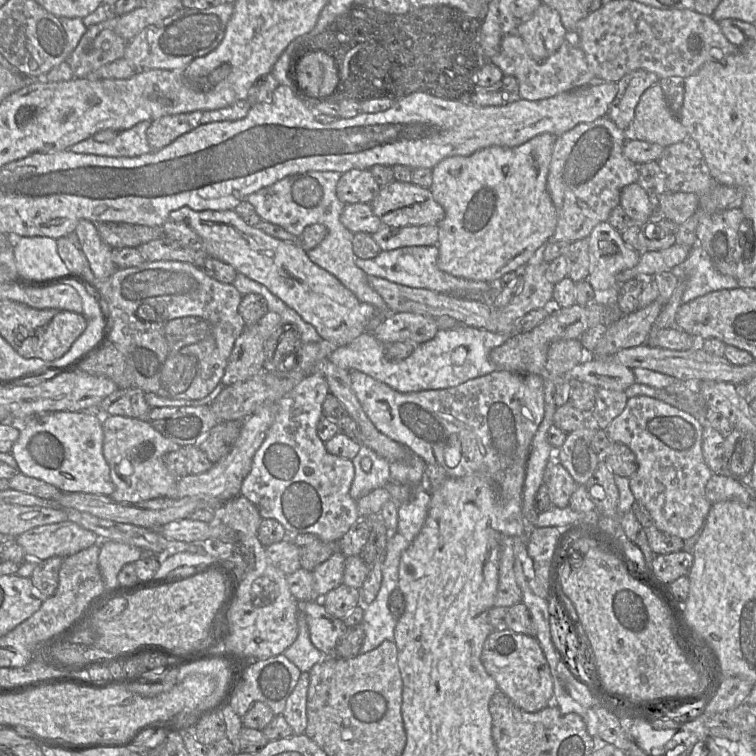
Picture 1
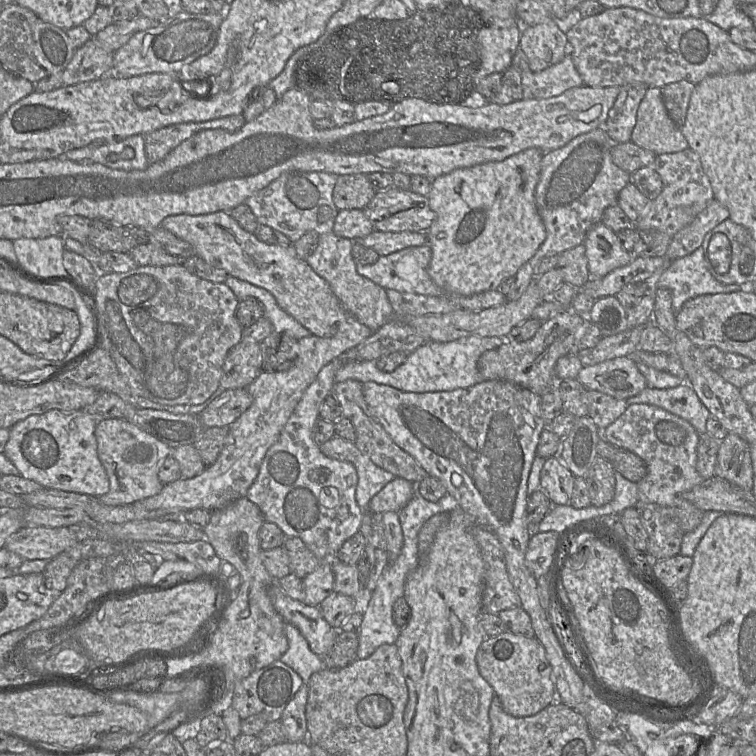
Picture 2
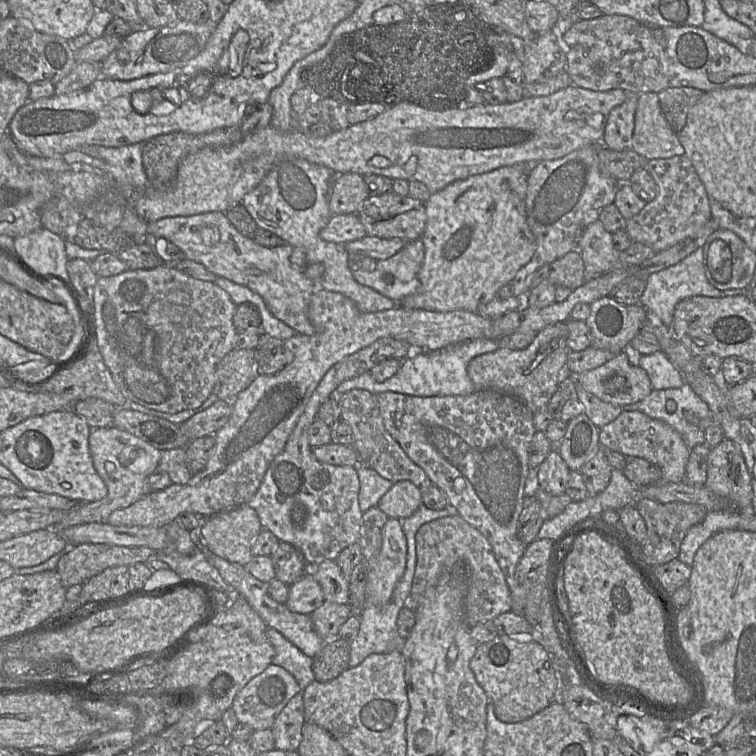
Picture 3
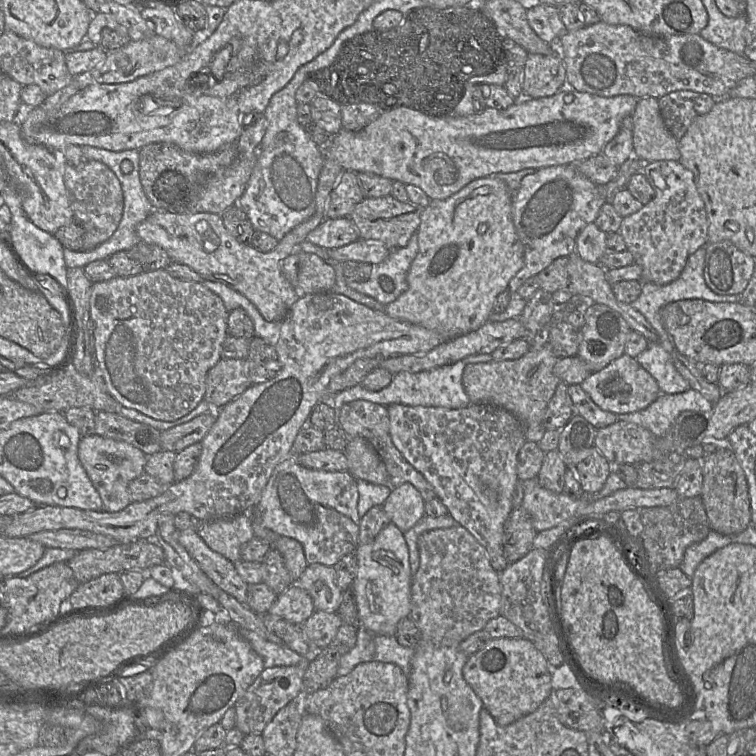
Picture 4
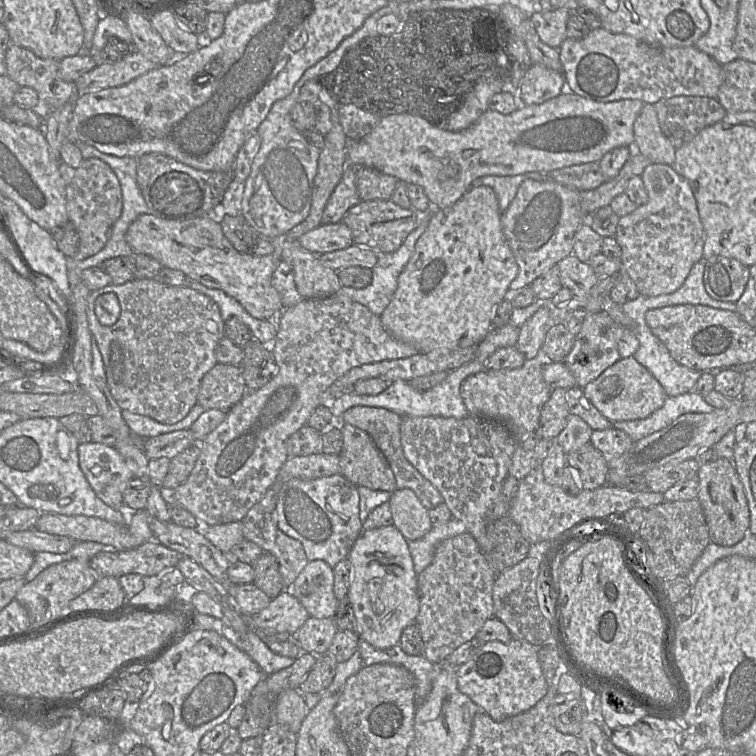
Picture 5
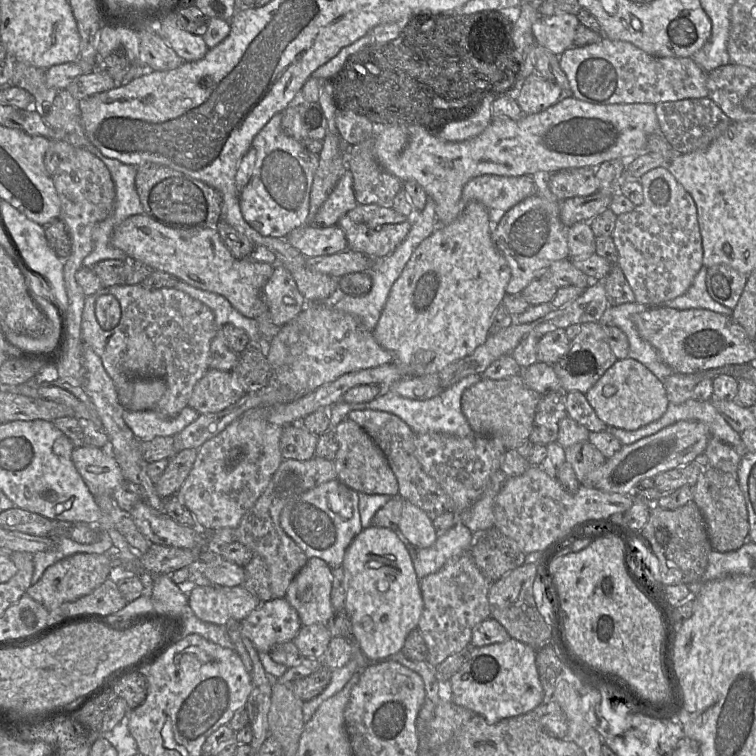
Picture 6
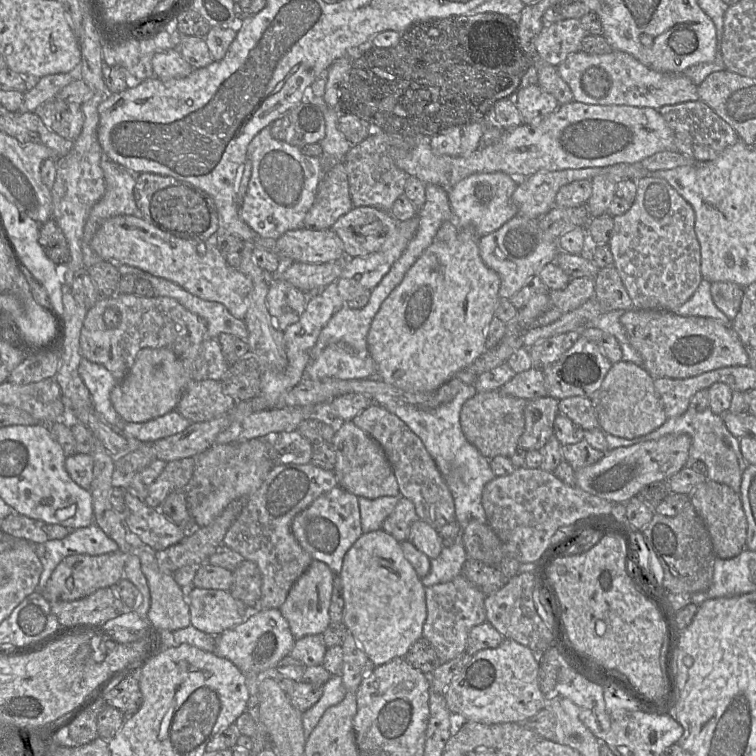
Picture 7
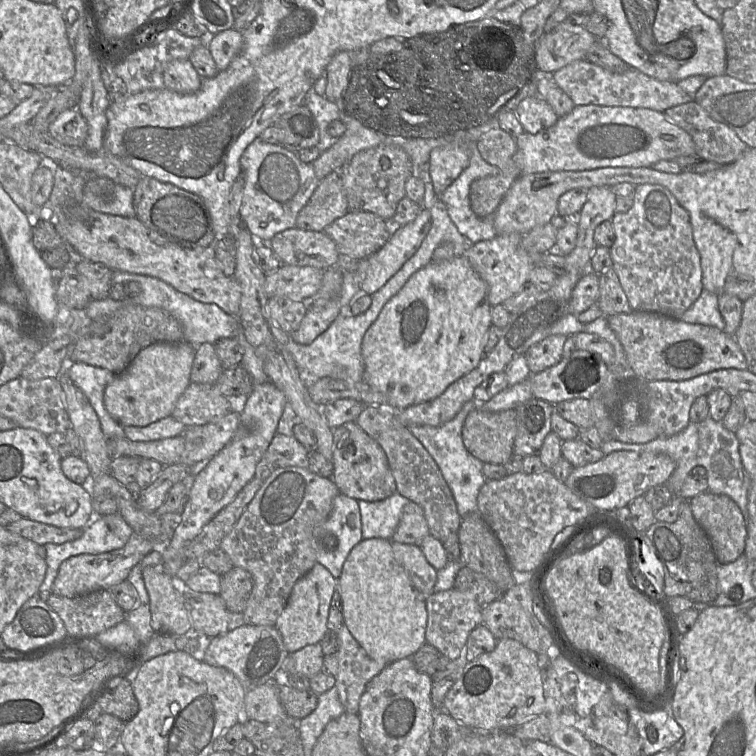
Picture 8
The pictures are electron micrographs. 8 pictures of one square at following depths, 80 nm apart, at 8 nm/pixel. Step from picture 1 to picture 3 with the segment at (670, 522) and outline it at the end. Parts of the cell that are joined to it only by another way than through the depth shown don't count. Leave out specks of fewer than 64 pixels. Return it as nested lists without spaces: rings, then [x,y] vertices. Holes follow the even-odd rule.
[[[623,411],[614,421],[600,429],[599,441],[602,448],[656,464],[661,469],[663,482],[679,483],[685,480],[690,449],[682,436],[663,421],[650,418],[640,411]]]

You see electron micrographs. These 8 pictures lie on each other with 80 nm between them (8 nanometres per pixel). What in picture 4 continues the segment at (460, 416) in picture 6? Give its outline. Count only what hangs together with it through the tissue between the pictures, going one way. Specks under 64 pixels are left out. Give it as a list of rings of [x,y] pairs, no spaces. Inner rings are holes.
[[[476,354],[468,356],[454,364],[439,367],[433,370],[419,373],[399,372],[394,375],[391,383],[380,391],[370,391],[365,389],[361,384],[345,389],[325,397],[323,403],[329,404],[336,410],[337,424],[339,410],[346,403],[355,400],[366,400],[383,406],[392,404],[403,404],[407,406],[424,406],[424,407],[441,407],[447,409],[460,409],[468,407],[471,402],[463,386],[463,372],[465,367],[475,363],[485,363],[492,361],[492,354]]]

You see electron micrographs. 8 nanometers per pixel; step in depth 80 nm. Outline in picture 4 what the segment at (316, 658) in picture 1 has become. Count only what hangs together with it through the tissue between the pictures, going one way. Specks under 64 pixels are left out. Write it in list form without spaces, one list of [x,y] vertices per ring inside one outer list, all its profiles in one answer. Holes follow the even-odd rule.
[[[234,627],[239,635],[263,659],[265,668],[294,666],[304,659],[302,655],[290,649],[283,642],[269,641],[252,630]]]

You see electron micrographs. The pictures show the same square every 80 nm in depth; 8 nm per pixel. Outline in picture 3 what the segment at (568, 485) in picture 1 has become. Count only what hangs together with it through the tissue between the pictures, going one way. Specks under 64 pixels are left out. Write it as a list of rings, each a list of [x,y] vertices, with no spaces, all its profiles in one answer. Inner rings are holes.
[[[552,450],[537,468],[537,480],[541,489],[554,496],[564,495],[570,469],[561,458],[559,450]]]

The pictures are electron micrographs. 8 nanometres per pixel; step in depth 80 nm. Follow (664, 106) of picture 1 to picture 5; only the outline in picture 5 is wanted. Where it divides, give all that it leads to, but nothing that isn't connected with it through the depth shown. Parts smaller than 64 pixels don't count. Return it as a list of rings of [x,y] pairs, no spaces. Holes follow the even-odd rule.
[[[644,103],[634,126],[634,151],[649,158],[653,163],[671,165],[676,148],[663,133],[653,104]]]

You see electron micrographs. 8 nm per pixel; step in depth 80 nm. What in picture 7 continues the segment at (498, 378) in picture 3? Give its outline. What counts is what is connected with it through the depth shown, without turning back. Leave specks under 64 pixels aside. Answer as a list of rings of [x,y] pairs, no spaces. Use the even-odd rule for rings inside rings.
[[[499,390],[477,392],[462,406],[460,424],[466,439],[486,458],[511,458],[525,430],[524,409],[529,400],[508,396]]]

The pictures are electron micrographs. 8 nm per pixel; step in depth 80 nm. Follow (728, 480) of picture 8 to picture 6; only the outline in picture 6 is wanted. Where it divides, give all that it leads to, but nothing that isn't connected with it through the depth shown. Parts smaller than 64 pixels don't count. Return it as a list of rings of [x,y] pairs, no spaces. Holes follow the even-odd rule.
[[[690,398],[684,403],[678,405],[669,402],[666,412],[661,418],[637,430],[627,431],[608,426],[605,431],[614,435],[622,445],[628,445],[644,437],[651,436],[678,421],[697,421],[705,424],[709,431],[709,440],[703,453],[705,466],[737,475],[741,459],[747,450],[742,443],[740,434],[724,420],[710,401],[698,401]]]

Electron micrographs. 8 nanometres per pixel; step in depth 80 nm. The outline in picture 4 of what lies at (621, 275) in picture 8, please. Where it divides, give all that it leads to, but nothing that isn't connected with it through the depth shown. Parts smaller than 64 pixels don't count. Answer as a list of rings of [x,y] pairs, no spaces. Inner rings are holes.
[[[679,161],[645,162],[641,171],[655,195],[639,211],[622,219],[619,233],[634,257],[634,264],[642,268],[641,281],[666,285],[680,276],[688,257],[708,243],[708,218],[693,173]]]

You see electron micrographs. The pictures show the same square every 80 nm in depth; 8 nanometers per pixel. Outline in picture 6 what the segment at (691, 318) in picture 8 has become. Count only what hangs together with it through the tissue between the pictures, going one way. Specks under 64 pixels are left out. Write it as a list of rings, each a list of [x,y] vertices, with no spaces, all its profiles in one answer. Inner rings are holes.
[[[702,266],[689,289],[683,295],[665,302],[663,306],[677,310],[707,309],[731,317],[733,310],[714,301],[708,294],[706,274],[707,268]]]

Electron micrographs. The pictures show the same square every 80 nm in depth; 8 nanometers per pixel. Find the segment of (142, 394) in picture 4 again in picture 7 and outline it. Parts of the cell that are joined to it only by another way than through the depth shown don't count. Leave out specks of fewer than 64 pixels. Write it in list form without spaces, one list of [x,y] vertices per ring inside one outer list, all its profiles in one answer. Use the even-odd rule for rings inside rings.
[[[117,293],[110,297],[99,297],[95,305],[88,309],[80,334],[80,352],[82,358],[104,366],[120,381],[134,364],[141,349],[167,348],[181,360],[192,380],[194,363],[206,338],[204,320],[175,299]]]

